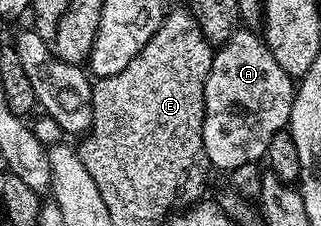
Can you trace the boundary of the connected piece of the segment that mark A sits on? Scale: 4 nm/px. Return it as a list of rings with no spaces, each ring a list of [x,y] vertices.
[[[236,29],[231,33],[228,41],[215,50],[212,69],[204,85],[204,153],[207,164],[211,168],[219,167],[223,173],[229,173],[248,162],[258,163],[265,156],[272,137],[289,124],[294,104],[295,80],[280,69],[276,57],[272,57],[266,48],[265,38],[253,33],[250,29]]]

